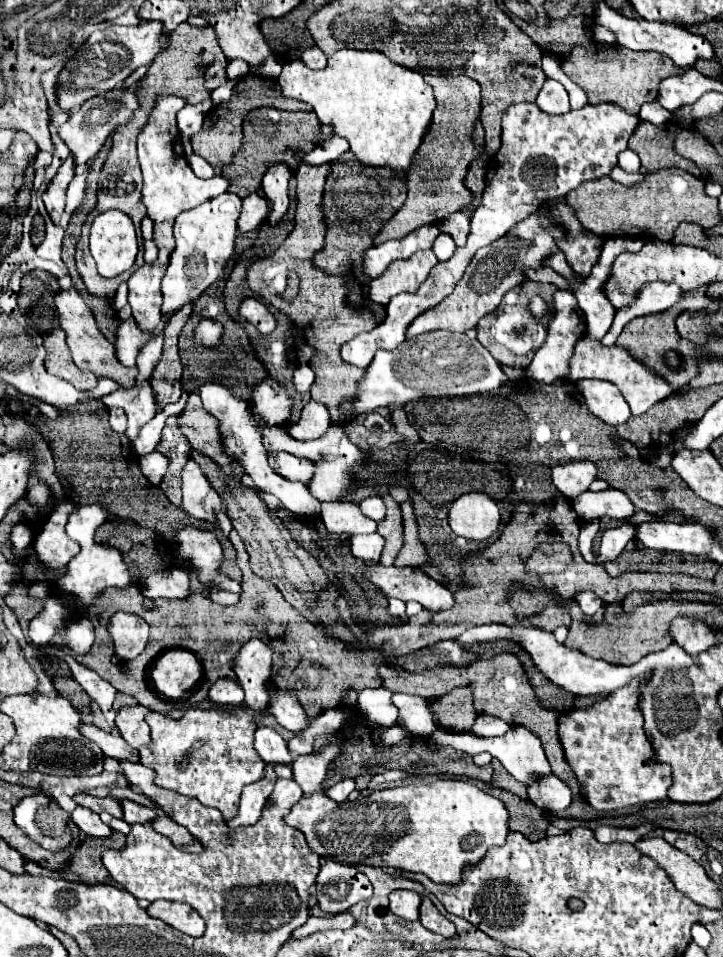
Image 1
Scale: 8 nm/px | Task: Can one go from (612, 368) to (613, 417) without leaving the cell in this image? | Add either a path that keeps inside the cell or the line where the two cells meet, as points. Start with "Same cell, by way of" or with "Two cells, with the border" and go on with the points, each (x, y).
Two cells, with the border (579, 380), (583, 378), (603, 379), (618, 386), (624, 399), (628, 402), (633, 416)

